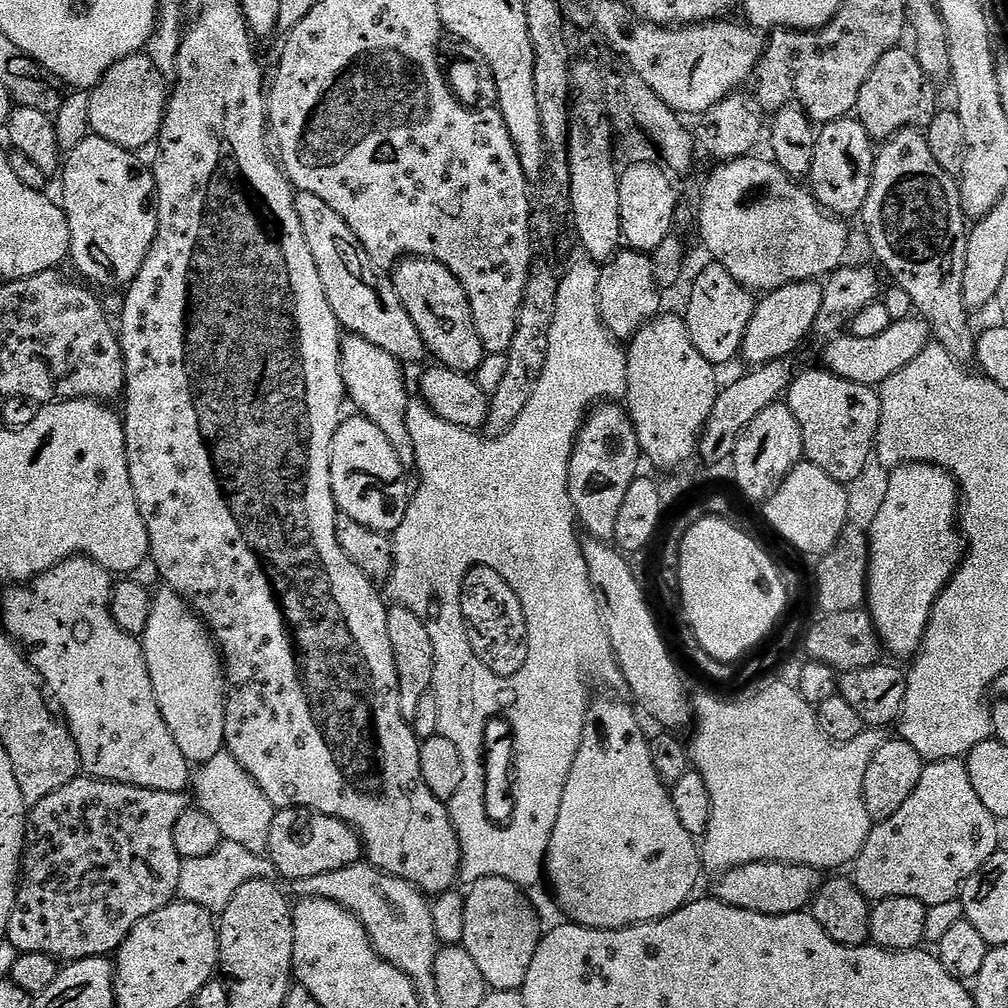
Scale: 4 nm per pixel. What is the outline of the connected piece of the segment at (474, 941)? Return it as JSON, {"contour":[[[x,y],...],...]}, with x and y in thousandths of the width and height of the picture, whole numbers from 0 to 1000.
{"contour":[[[487,869],[467,876],[466,885],[461,888],[461,926],[459,927],[458,939],[463,942],[474,960],[478,964],[479,972],[483,974],[485,981],[494,984],[510,984],[519,981],[522,965],[530,952],[530,946],[536,938],[539,929],[539,920],[536,921],[536,913],[524,895],[519,882],[512,876],[506,875],[501,869]]]}

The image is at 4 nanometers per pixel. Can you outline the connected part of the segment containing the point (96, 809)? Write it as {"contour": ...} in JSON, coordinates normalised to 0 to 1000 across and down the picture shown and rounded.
{"contour":[[[83,768],[62,780],[62,784],[54,784],[50,792],[31,799],[7,936],[13,937],[17,945],[46,946],[57,954],[110,949],[118,944],[129,923],[141,911],[176,892],[181,854],[177,843],[173,843],[173,818],[188,801],[185,791],[183,786],[149,784]]]}

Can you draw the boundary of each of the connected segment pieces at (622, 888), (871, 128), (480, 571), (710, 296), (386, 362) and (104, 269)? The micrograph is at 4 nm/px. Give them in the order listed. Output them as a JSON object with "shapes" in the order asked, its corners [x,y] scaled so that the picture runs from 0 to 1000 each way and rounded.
{"shapes":[[[[591,693],[584,697],[577,736],[569,752],[569,760],[565,760],[562,784],[558,784],[558,800],[554,804],[554,815],[550,815],[550,827],[546,831],[542,850],[542,873],[543,876],[548,876],[548,881],[552,884],[552,893],[563,908],[561,910],[564,914],[579,918],[580,921],[624,921],[630,917],[643,917],[646,913],[661,911],[688,892],[687,884],[694,873],[694,865],[696,866],[695,842],[688,828],[682,825],[682,819],[674,813],[664,779],[658,778],[653,772],[653,764],[649,764],[649,756],[645,752],[644,731],[639,731],[639,726],[635,723],[635,714],[627,707],[628,699],[623,698],[618,698],[615,694]]],[[[894,46],[883,50],[875,54],[875,58],[871,58],[871,65],[863,69],[863,77],[859,77],[855,93],[851,93],[848,118],[869,141],[879,140],[888,131],[900,127],[916,128],[931,110],[929,87],[925,83],[928,83],[926,76],[917,72],[904,47]]],[[[473,560],[462,569],[456,582],[456,604],[460,610],[460,619],[464,623],[466,641],[470,649],[485,663],[491,671],[501,673],[514,669],[524,652],[524,622],[522,609],[518,605],[518,597],[508,582],[494,569],[494,565],[484,563],[481,560]]],[[[706,260],[703,263],[703,266],[698,266],[691,272],[690,279],[687,282],[687,291],[683,294],[683,311],[678,311],[677,316],[691,347],[707,363],[715,363],[714,361],[722,361],[729,353],[731,356],[735,352],[734,344],[738,338],[740,323],[744,323],[744,315],[748,312],[752,298],[743,287],[737,286],[715,262]]],[[[345,331],[337,339],[337,366],[344,396],[348,400],[350,397],[357,404],[354,405],[356,412],[371,419],[371,423],[375,423],[379,431],[383,431],[387,442],[391,442],[391,450],[395,450],[402,465],[412,465],[413,447],[405,426],[407,392],[405,393],[405,385],[401,382],[402,366],[398,358],[383,351],[383,347],[375,347],[375,343],[363,339],[363,335]]],[[[88,133],[78,145],[73,145],[73,149],[66,152],[62,163],[62,205],[67,213],[71,241],[69,262],[84,274],[82,277],[88,283],[96,287],[126,287],[141,268],[141,260],[145,260],[149,244],[155,235],[155,176],[152,168],[148,164],[146,167],[135,155],[138,154],[134,150],[117,145],[113,141],[105,141],[105,137],[100,135]]]]}

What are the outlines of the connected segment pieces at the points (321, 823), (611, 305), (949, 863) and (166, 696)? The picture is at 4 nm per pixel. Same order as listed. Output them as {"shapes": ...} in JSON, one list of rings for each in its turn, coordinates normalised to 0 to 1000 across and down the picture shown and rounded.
{"shapes":[[[[279,802],[270,813],[264,849],[270,853],[279,870],[283,869],[288,875],[295,875],[323,867],[324,864],[335,864],[349,857],[358,856],[359,838],[353,822],[335,812],[321,810],[317,806],[311,806],[308,802]]],[[[616,248],[596,265],[593,276],[595,314],[605,332],[616,339],[626,338],[638,321],[656,313],[657,287],[651,283],[644,251]]],[[[930,754],[918,757],[912,780],[895,797],[886,811],[870,816],[859,831],[853,848],[847,854],[847,876],[862,893],[879,891],[911,891],[919,898],[934,897],[949,892],[957,875],[968,866],[993,840],[988,811],[974,800],[966,780],[962,777],[959,757],[952,754]]],[[[163,581],[151,591],[151,604],[141,628],[141,638],[149,677],[157,692],[157,704],[161,712],[165,712],[169,728],[173,728],[177,744],[181,744],[191,759],[208,756],[208,752],[223,745],[226,692],[224,663],[205,619],[177,588]]]]}

